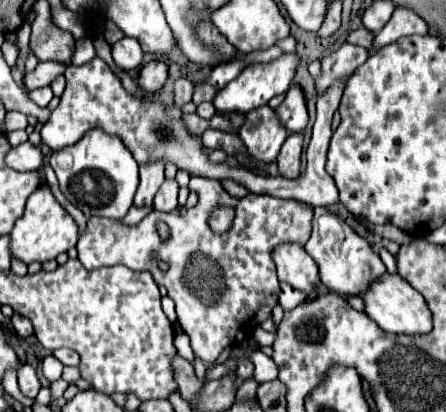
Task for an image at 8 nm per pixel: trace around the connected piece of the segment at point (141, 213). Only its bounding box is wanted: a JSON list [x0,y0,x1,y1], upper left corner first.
[122,207,148,227]

